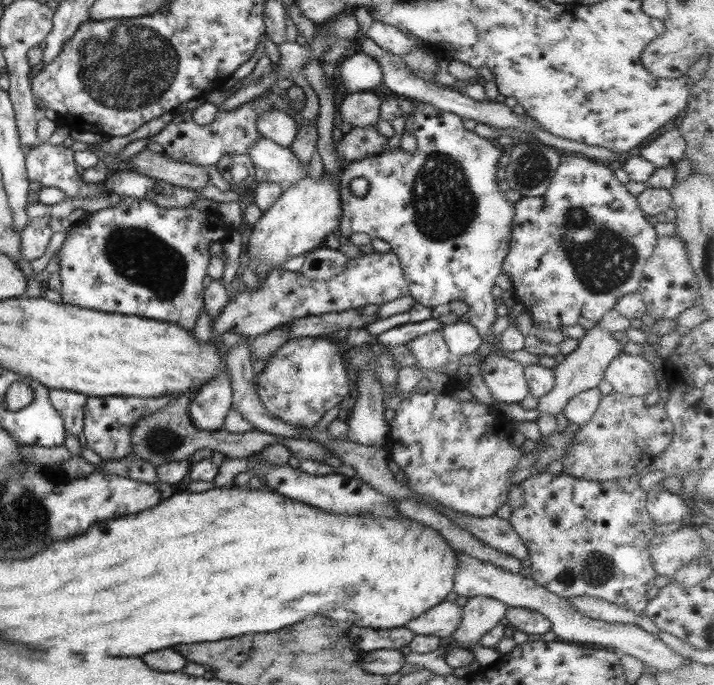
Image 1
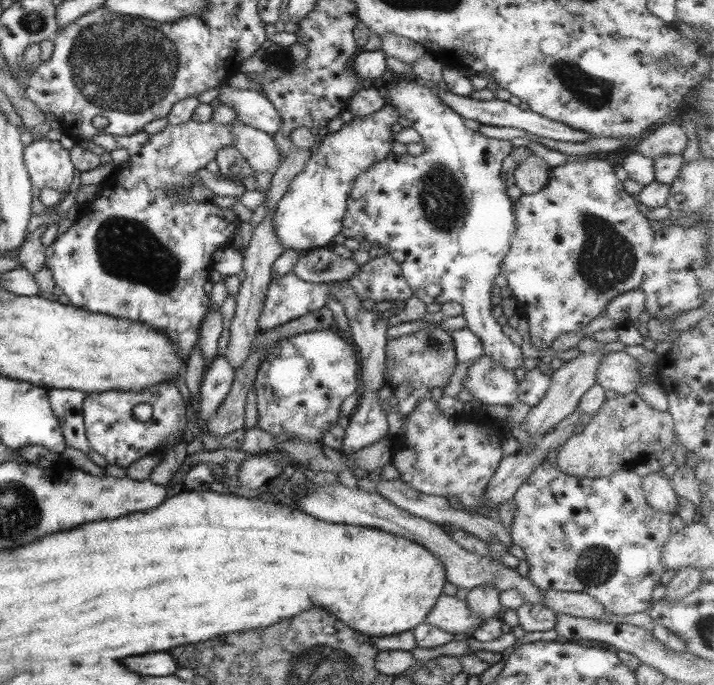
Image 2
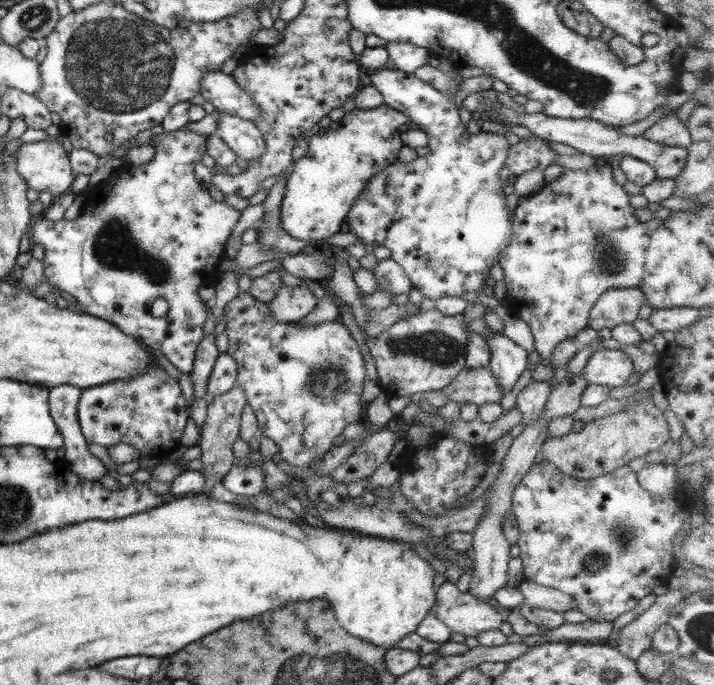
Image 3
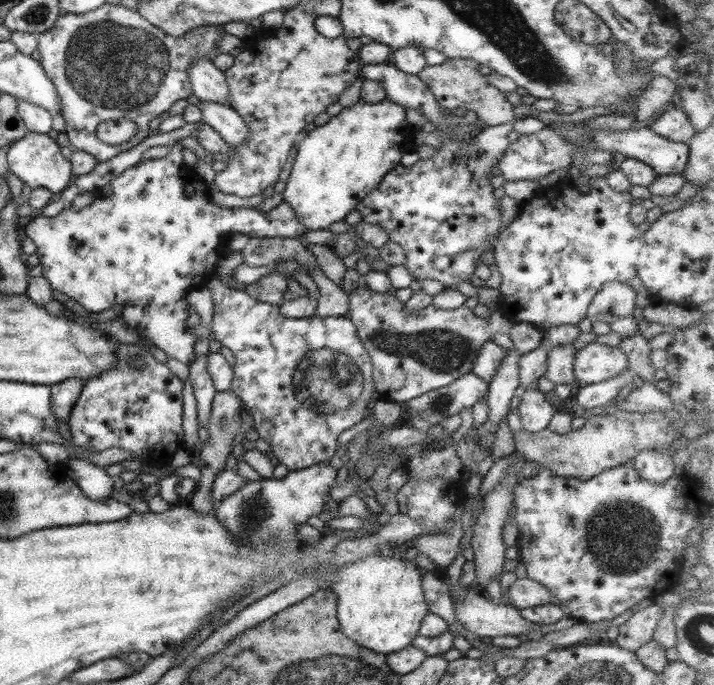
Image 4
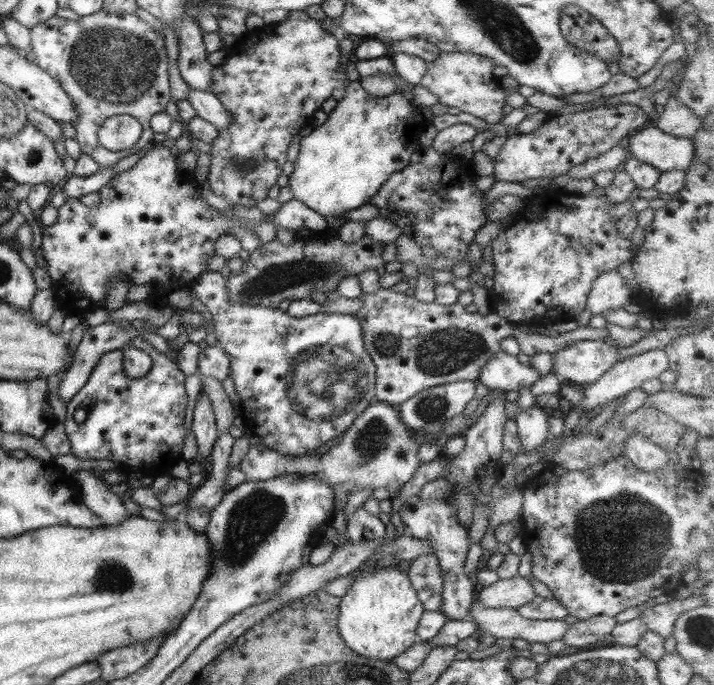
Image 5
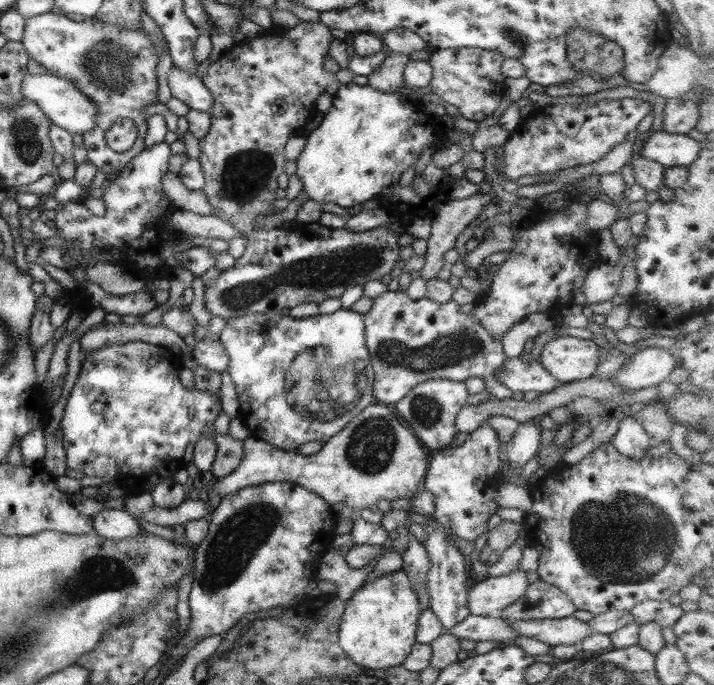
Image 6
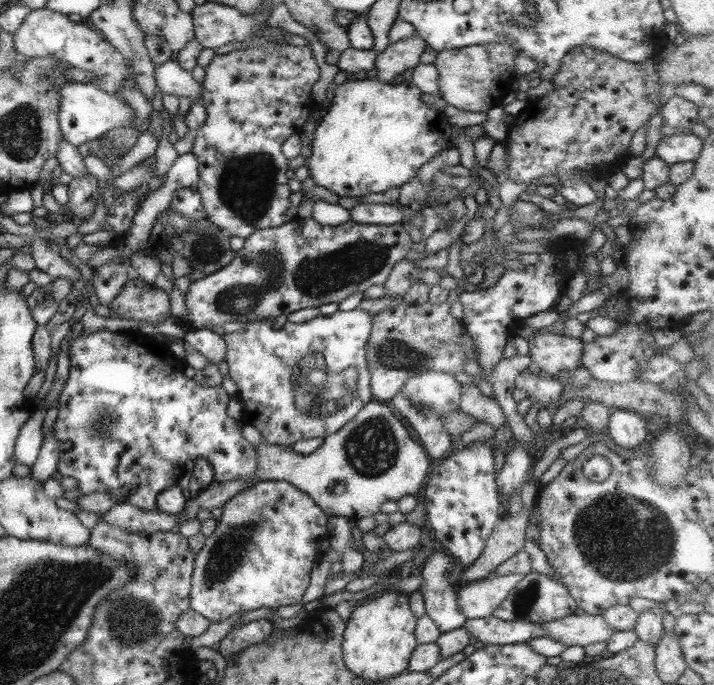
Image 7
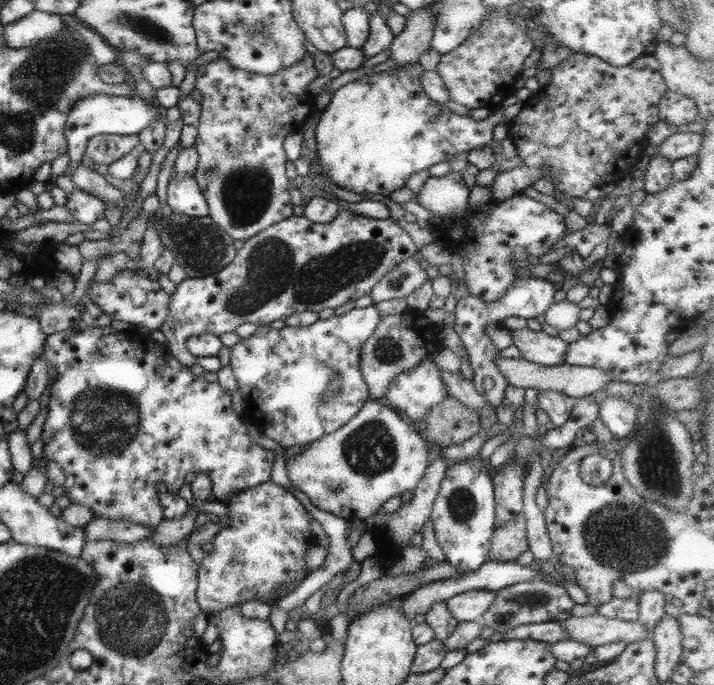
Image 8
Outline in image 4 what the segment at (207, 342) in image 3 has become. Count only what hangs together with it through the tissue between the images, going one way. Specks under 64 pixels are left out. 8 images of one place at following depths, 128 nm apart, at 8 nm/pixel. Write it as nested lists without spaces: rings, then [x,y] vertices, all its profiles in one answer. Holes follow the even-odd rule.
[[[207,354],[195,357],[188,364],[188,380],[196,400],[196,418],[201,427],[206,427],[207,419],[211,415],[211,403],[215,396],[215,388],[207,372]]]

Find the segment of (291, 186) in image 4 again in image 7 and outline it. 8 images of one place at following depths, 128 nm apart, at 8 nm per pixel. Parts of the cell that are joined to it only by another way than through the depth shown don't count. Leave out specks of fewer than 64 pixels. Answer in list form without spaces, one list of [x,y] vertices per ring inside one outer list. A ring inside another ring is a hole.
[[[405,77],[389,85],[378,82],[375,78],[371,78],[344,81],[342,84],[333,86],[333,88],[335,88],[335,90],[333,92],[333,98],[331,98],[331,105],[328,106],[325,112],[323,112],[319,124],[312,134],[311,155],[309,156],[309,161],[307,162],[306,167],[308,168],[308,176],[311,177],[315,186],[321,186],[321,188],[333,192],[333,194],[338,196],[338,198],[351,198],[351,196],[360,197],[364,194],[373,194],[373,192],[377,194],[377,192],[385,192],[385,190],[389,190],[390,188],[399,188],[410,178],[415,177],[417,169],[423,166],[423,163],[427,162],[427,160],[430,160],[432,156],[438,154],[440,150],[445,148],[457,148],[457,137],[465,135],[469,141],[475,142],[475,139],[481,137],[481,135],[485,135],[485,132],[480,125],[453,128],[453,126],[445,124],[443,116],[439,116],[440,111],[421,102],[421,100],[419,100],[421,92],[415,86],[412,86]]]

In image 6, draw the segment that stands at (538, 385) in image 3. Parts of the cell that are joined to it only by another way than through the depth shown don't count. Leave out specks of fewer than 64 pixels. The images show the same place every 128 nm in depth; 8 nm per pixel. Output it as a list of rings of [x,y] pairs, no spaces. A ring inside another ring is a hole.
[[[532,420],[517,426],[511,441],[506,444],[509,468],[522,468],[539,452],[541,433],[541,429]]]

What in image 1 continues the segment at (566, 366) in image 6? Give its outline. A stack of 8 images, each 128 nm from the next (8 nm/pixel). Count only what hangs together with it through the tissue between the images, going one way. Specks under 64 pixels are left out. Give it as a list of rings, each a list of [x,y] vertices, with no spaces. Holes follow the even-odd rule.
[[[623,352],[614,356],[606,366],[603,379],[612,386],[613,391],[627,396],[643,397],[657,384],[651,363],[641,355]]]

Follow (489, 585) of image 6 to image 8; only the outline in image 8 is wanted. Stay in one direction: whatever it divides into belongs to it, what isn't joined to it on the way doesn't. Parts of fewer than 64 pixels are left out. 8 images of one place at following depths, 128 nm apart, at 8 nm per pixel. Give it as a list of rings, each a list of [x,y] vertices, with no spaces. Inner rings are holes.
[[[471,589],[445,601],[447,611],[457,622],[471,622],[480,619],[482,614],[491,606],[495,598],[495,591],[485,589]]]

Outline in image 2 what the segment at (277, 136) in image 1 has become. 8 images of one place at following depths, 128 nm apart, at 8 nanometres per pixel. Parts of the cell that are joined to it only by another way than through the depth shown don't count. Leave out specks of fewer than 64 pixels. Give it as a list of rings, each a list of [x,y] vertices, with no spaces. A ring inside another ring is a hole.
[[[227,82],[220,83],[219,104],[229,105],[235,111],[235,118],[245,126],[255,127],[255,130],[265,134],[275,134],[281,126],[281,117],[269,100],[255,90],[238,90]]]

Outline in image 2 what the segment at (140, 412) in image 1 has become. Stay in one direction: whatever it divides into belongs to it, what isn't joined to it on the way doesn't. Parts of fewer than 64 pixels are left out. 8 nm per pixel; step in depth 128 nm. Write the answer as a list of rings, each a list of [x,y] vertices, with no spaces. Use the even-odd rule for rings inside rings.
[[[171,381],[161,382],[141,392],[105,390],[87,393],[81,404],[81,416],[84,434],[91,450],[101,455],[107,465],[115,465],[121,469],[130,466],[135,460],[150,456],[162,442],[181,438],[186,426],[184,401]],[[141,402],[147,402],[151,406],[152,412],[147,422],[137,421],[131,413],[133,406]]]

